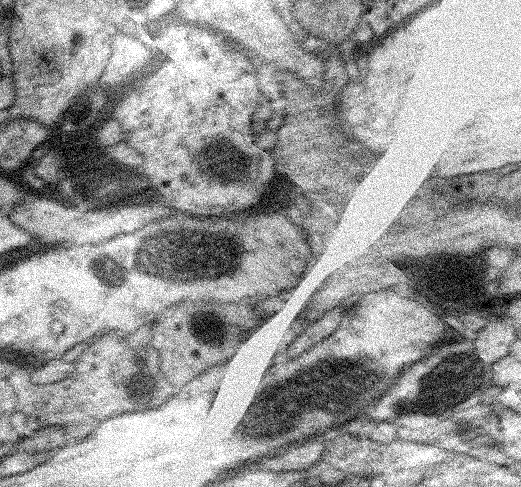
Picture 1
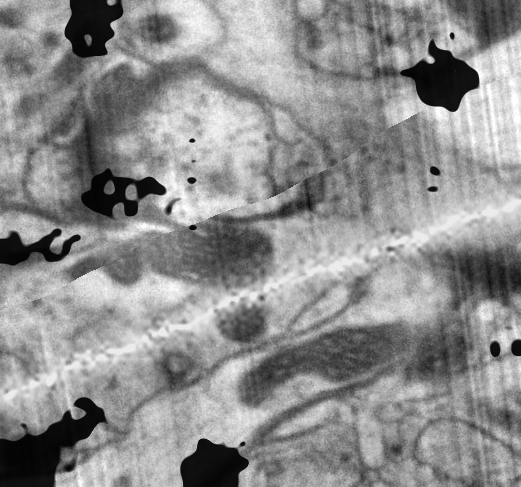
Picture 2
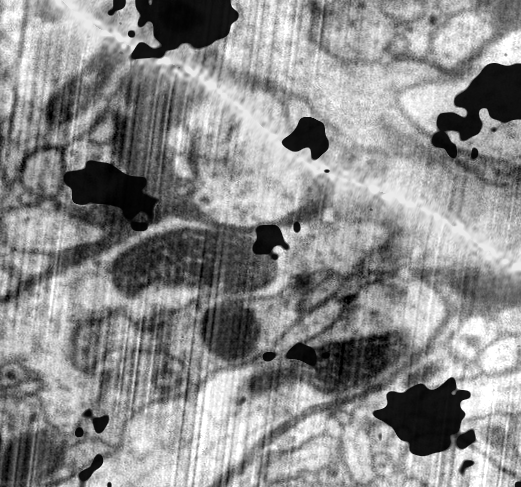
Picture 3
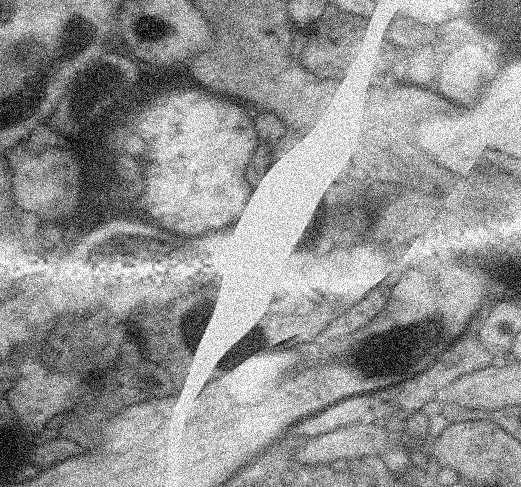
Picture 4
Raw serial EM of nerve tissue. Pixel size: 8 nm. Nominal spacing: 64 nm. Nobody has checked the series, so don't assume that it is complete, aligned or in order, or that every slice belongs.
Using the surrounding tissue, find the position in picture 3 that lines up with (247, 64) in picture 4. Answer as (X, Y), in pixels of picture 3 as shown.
(275, 49)

